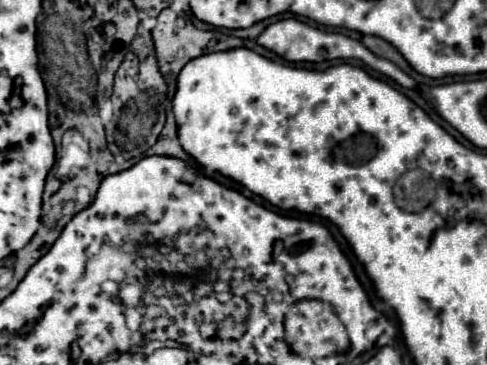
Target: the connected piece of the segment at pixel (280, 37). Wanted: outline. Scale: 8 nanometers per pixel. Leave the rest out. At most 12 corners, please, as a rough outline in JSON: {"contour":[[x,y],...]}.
{"contour":[[294,18],[270,24],[256,40],[288,62],[360,60],[414,88],[390,60],[340,32]]}

